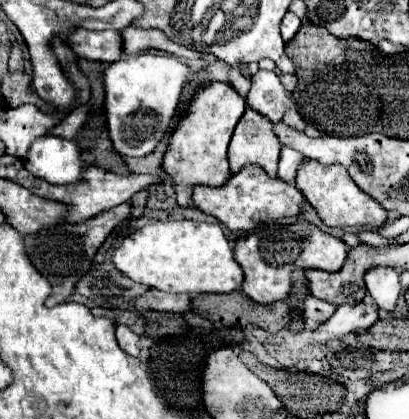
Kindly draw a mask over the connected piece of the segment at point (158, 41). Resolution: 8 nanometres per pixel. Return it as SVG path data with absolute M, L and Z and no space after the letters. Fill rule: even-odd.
M128 26L120 34L124 34L126 54L138 54L138 52L144 52L144 50L164 50L164 52L174 54L178 58L196 60L196 50L190 50L186 46L172 42L168 36L162 34L162 30L144 30L144 28Z

